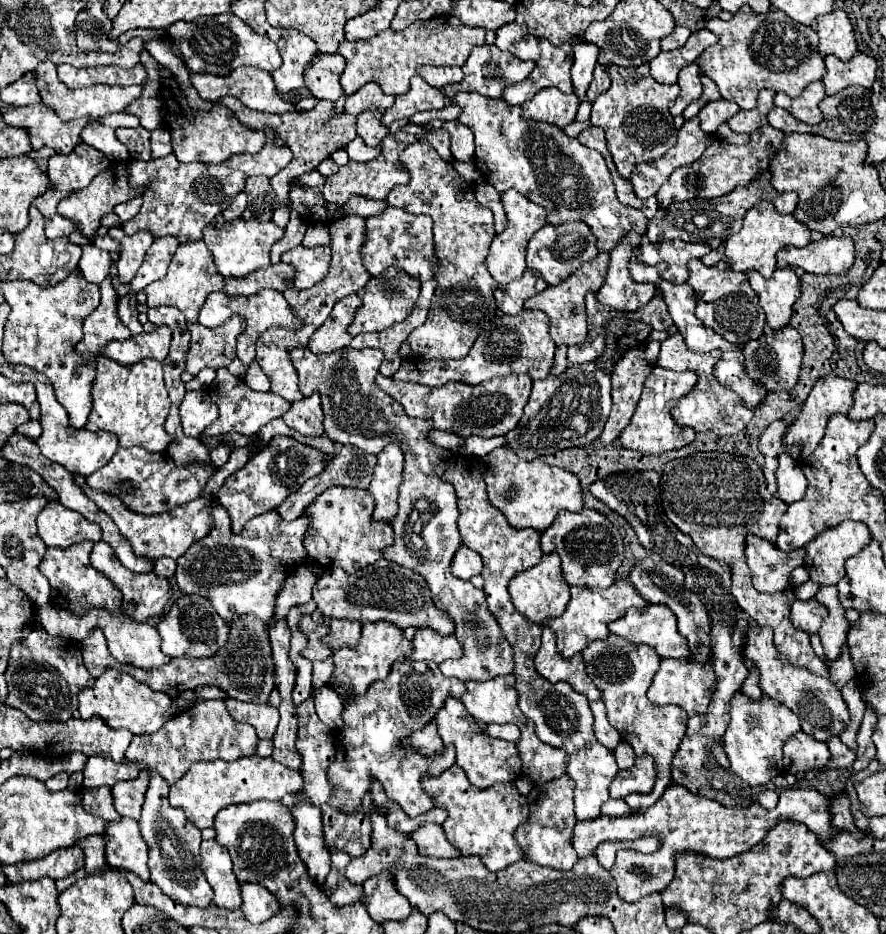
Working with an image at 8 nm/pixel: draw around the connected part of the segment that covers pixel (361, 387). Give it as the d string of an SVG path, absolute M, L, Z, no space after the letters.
M344 347L326 355L312 355L308 349L294 349L290 353L292 363L298 371L302 395L320 393L324 409L324 431L332 441L356 445L362 451L378 453L388 443L400 441L406 463L404 463L404 481L400 485L398 497L398 515L392 521L394 545L384 551L388 561L410 567L412 571L426 577L436 607L450 613L456 623L456 639L464 647L464 655L456 661L440 663L440 671L446 677L458 677L460 681L484 681L498 675L508 675L514 669L512 649L506 637L502 635L496 619L490 615L484 591L470 585L470 581L456 579L450 573L450 561L456 549L460 547L458 533L458 505L456 491L452 483L444 481L442 475L456 457L452 451L434 445L428 439L432 429L430 419L412 419L404 413L402 405L396 403L388 393L376 387L376 375L384 361L380 349L352 349Z

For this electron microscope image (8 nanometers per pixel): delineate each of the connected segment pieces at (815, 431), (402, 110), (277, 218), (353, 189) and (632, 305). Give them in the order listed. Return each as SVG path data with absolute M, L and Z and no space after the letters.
M820 377L814 385L814 389L810 391L808 399L804 401L798 417L792 421L792 425L788 427L788 433L784 437L784 443L790 447L790 455L792 459L800 461L804 457L808 457L816 445L820 443L820 439L824 437L824 427L828 423L828 419L836 413L848 413L850 407L852 407L852 395L854 395L854 389L856 389L856 381L850 381L850 379L840 379L840 377Z
M420 75L412 77L412 87L408 93L398 95L394 105L384 111L382 123L390 125L396 119L408 119L418 111L442 109L446 105L446 97L440 89L428 85Z
M282 197L280 209L276 209L276 211L274 211L274 217L272 217L272 221L274 221L278 227L282 227L282 229L288 225L288 209L290 209L288 197Z
M406 125L404 129L400 129L398 133L392 133L384 139L382 143L382 149L380 149L380 155L372 161L366 161L366 163L358 163L358 161L348 161L346 165L342 165L334 175L326 177L324 181L324 187L322 187L322 195L326 197L326 203L328 203L328 209L334 213L342 201L348 201L348 197L352 193L356 195L364 195L364 197L370 197L370 199L384 199L390 189L394 189L396 185L408 185L410 181L410 173L408 169L400 163L400 151L406 149L408 145L420 141L428 131L432 129L424 129L420 125Z
M628 233L628 241L624 241L624 245L618 245L610 253L606 283L596 293L602 305L616 311L638 311L644 305L648 305L650 299L656 295L654 285L636 283L628 273L628 267L626 267L630 257L628 245L632 245L632 241L636 241L636 233Z

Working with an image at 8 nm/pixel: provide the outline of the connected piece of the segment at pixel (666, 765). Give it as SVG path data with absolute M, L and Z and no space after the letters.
M610 635L604 641L592 641L592 645L588 645L588 649L582 651L582 655L584 655L590 679L604 693L602 701L606 705L608 721L618 729L622 741L632 745L638 757L650 755L654 759L656 783L652 793L626 797L626 803L632 805L632 809L646 809L654 805L658 797L664 793L664 789L672 783L672 759L686 733L688 715L678 705L656 707L646 699L648 685L652 683L652 677L656 675L660 667L660 657L652 647L628 643L616 635Z

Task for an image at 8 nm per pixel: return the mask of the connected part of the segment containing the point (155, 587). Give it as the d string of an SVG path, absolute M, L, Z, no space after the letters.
M98 541L90 553L90 563L100 571L104 573L122 593L122 611L132 617L134 621L152 621L154 617L162 617L168 609L168 603L172 599L172 593L174 593L174 587L168 579L164 577L156 577L154 573L132 573L130 569L126 569L114 555L112 547L104 541Z

